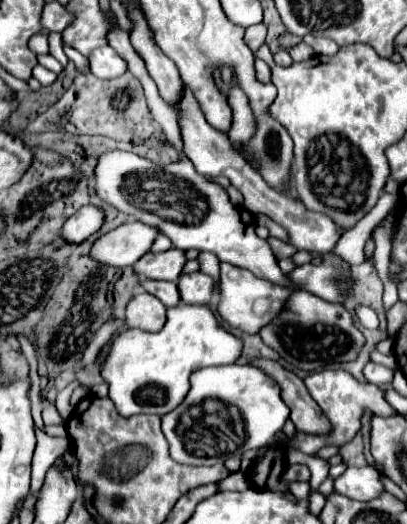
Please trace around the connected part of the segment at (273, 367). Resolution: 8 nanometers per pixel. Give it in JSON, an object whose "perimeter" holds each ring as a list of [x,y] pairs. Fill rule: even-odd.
{"perimeter":[[[257,359],[255,365],[269,373],[281,385],[281,397],[291,409],[291,421],[295,423],[297,431],[309,435],[331,433],[329,419],[323,415],[321,407],[311,399],[305,383],[295,373],[283,369],[279,363],[269,359]]]}

